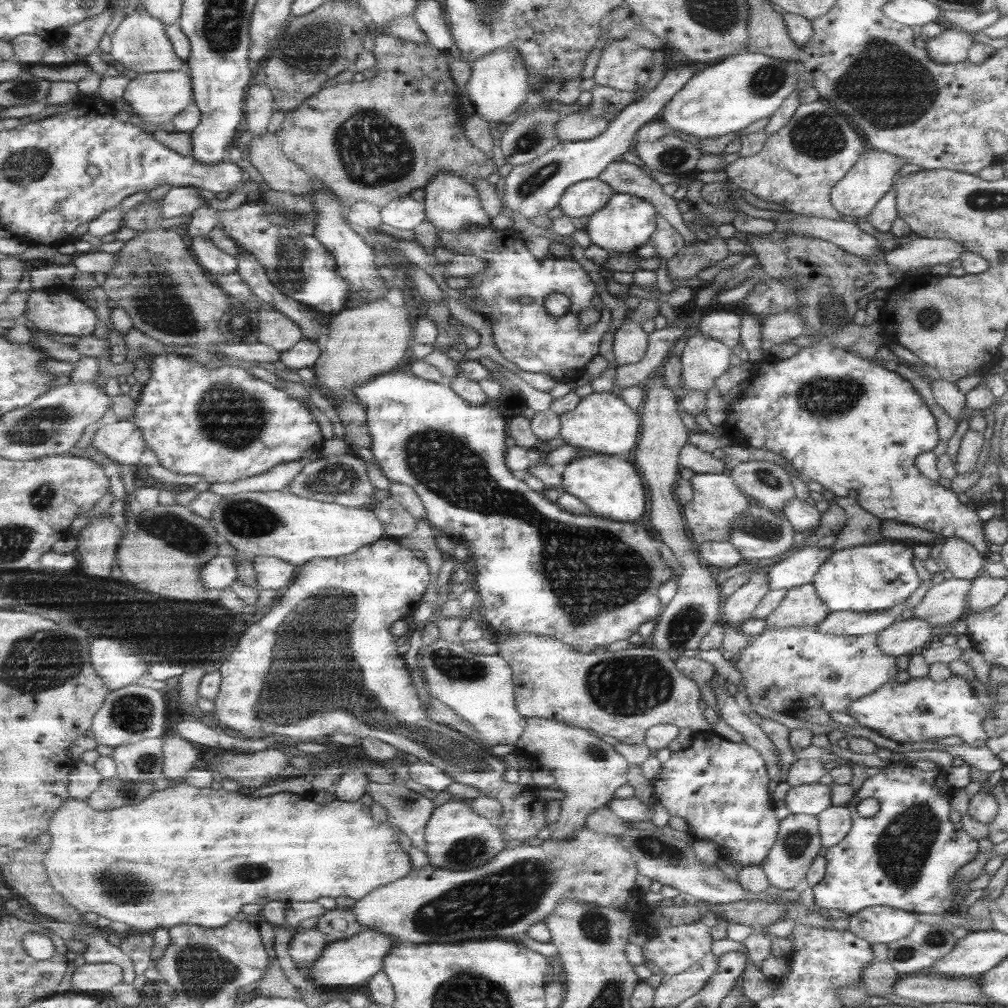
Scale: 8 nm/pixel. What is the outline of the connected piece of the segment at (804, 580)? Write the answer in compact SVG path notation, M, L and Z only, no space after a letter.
M810 544L774 564L768 570L770 590L788 591L810 583L820 566L832 555L830 550L831 548L818 548L816 544Z

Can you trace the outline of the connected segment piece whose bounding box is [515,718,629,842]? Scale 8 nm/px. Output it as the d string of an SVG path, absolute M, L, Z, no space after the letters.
M528 718L525 732L515 742L519 754L528 756L537 768L548 770L555 778L554 788L564 792L560 819L551 828L557 842L568 842L587 824L588 815L607 806L614 791L627 784L629 763L609 743L580 727L545 718Z

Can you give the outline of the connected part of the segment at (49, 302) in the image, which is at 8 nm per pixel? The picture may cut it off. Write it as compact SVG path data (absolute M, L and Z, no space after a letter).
M31 291L26 322L40 332L88 337L98 328L98 314L76 294Z

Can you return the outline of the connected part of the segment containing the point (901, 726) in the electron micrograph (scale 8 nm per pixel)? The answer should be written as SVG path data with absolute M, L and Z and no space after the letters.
M956 675L938 683L928 683L926 678L911 678L905 684L892 680L872 694L853 702L846 713L856 718L862 726L878 732L880 736L902 744L958 736L970 746L982 747L989 739L982 723L984 717L991 713L991 707L980 704L970 684Z

